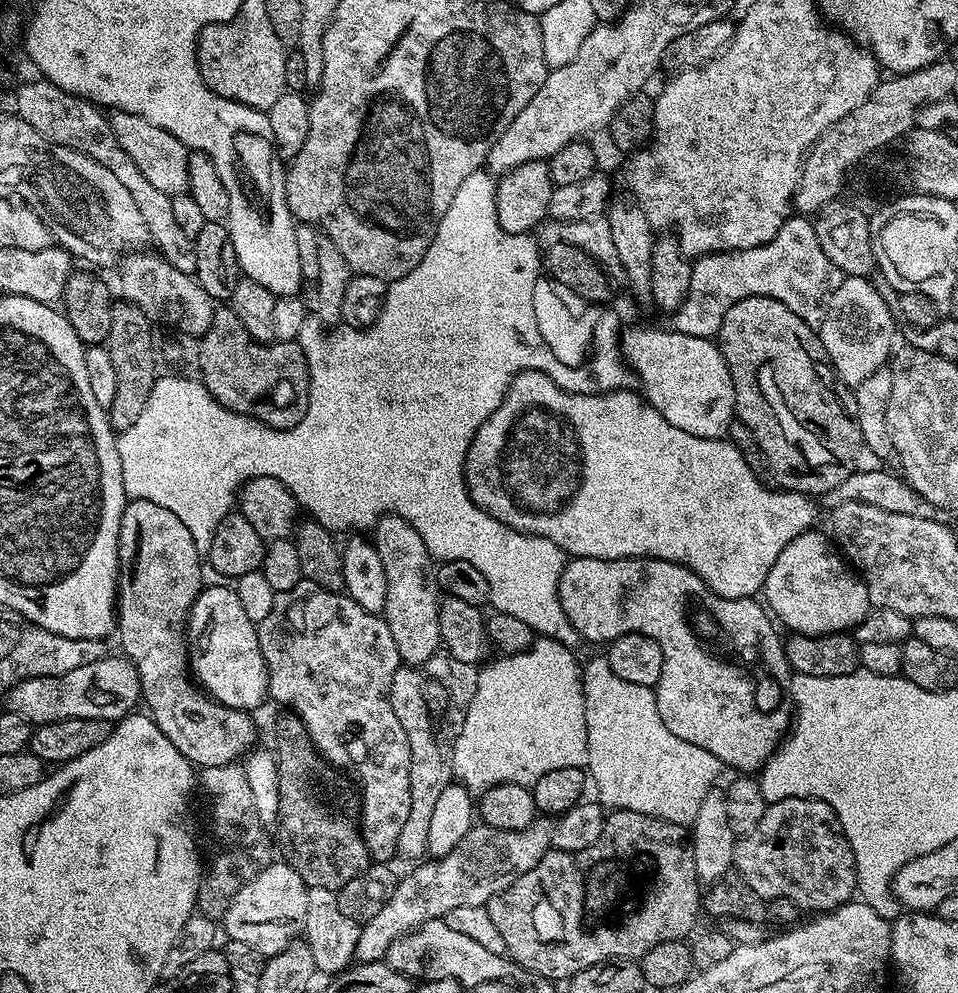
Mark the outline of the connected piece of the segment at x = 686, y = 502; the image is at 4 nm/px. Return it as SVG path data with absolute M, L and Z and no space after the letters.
M520 376L517 381L516 388L512 388L509 400L504 400L503 406L498 406L498 410L494 410L490 414L490 418L486 418L486 422L474 434L474 438L468 447L468 453L464 459L464 480L468 484L468 495L472 497L472 501L476 503L482 510L489 512L494 518L498 518L498 522L502 522L506 526L510 526L519 532L529 532L531 536L541 536L542 538L550 538L550 542L554 542L569 557L585 556L586 558L598 558L599 560L665 560L666 562L674 562L675 564L685 564L691 572L698 574L698 578L702 578L702 582L706 582L706 586L714 594L718 594L722 598L734 598L735 600L747 600L755 597L761 591L766 582L766 574L770 574L770 566L774 566L774 561L778 559L778 554L782 554L782 550L786 550L786 546L790 546L790 542L794 542L794 538L798 538L803 532L809 531L813 527L812 524L816 520L816 503L813 497L803 492L790 492L787 490L775 490L771 492L765 481L759 480L750 470L750 466L746 466L746 462L742 458L742 454L727 439L721 438L711 440L710 438L698 438L694 434L686 434L686 430L678 430L678 426L670 426L670 422L666 422L666 418L662 418L662 414L658 414L658 410L653 404L649 404L642 396L636 400L636 396L606 396L608 400L584 400L584 396L564 396L564 392L560 392L560 388L556 388L552 384L548 384L548 380L544 380L544 376Z

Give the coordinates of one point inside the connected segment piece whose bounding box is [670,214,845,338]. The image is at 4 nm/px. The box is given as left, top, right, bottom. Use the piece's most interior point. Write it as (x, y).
(792, 268)

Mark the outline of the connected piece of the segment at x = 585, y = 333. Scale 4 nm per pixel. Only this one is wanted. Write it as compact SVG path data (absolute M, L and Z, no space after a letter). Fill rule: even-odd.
M541 276L536 280L532 301L542 338L550 346L551 353L558 358L558 362L575 368L584 364L595 341L596 325L603 321L603 309L591 306L564 283L553 281L548 276Z

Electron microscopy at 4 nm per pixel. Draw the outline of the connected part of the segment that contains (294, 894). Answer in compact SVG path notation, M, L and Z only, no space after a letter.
M270 862L259 869L252 879L245 882L234 894L230 906L222 917L222 932L228 940L243 942L258 950L262 957L278 954L303 933L306 922L306 904L309 888L286 862Z

